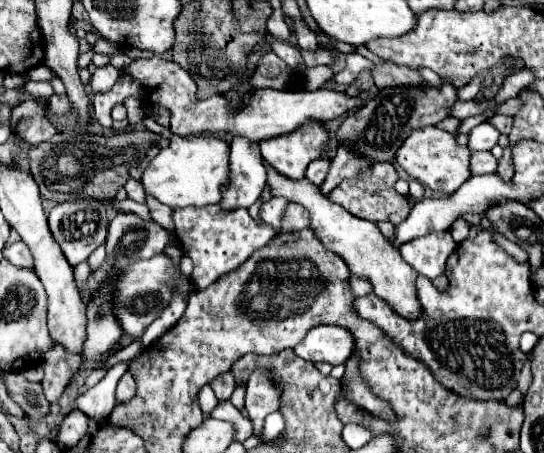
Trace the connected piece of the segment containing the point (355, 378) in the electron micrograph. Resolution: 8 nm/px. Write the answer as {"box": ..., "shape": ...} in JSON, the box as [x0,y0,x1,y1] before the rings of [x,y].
{"box":[344,352,396,420],"shape":[[[356,352],[346,362],[346,374],[344,374],[344,378],[346,378],[346,396],[348,396],[348,400],[356,402],[358,406],[362,406],[362,408],[366,408],[366,410],[370,410],[374,414],[378,414],[384,420],[396,420],[396,414],[392,412],[392,408],[388,408],[390,404],[384,404],[384,400],[376,398],[368,390],[368,386],[362,382],[360,372],[358,372],[358,354]]]}

